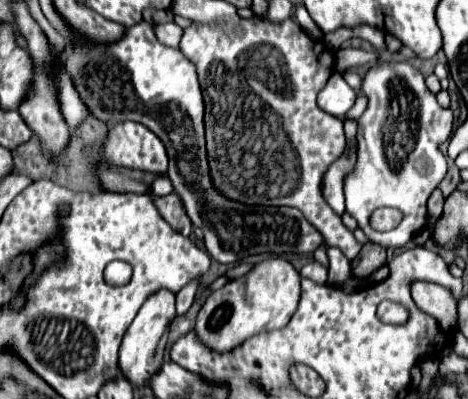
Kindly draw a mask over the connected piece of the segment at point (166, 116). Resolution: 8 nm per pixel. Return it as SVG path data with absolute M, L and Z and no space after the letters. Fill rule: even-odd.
M141 21L125 31L125 37L113 45L67 45L69 51L69 75L75 81L79 95L83 97L85 105L89 107L91 115L105 121L105 123L119 123L119 121L137 121L149 127L165 145L169 155L169 169L167 175L173 183L173 189L181 197L187 215L195 227L205 233L205 249L207 253L217 259L219 263L237 263L247 255L259 253L313 253L323 245L323 235L305 221L303 213L293 207L253 207L237 201L229 201L223 193L213 189L213 181L209 177L209 163L207 163L207 149L205 149L205 103L203 93L197 81L195 65L185 59L179 49L169 49L161 45L155 37L155 23Z

